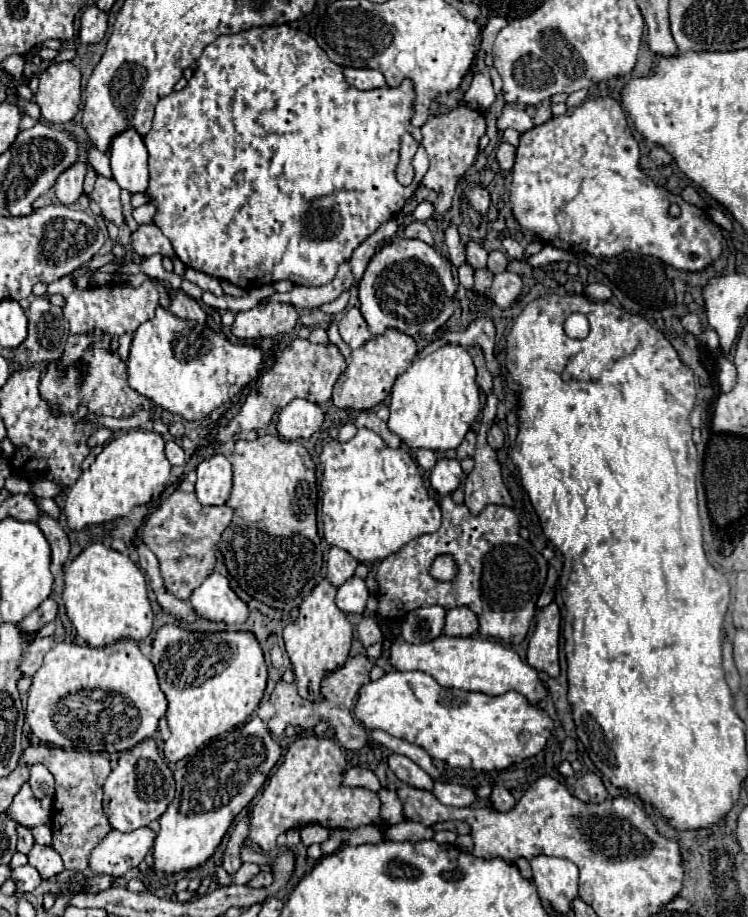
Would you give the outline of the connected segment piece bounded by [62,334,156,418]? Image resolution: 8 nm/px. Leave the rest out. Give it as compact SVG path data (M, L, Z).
M98 334L86 338L86 336L70 336L66 342L66 350L62 354L62 366L70 366L70 362L82 362L86 358L86 382L82 384L82 404L88 406L88 410L96 416L114 416L124 418L130 416L138 408L156 408L148 398L134 392L126 382L126 364L120 362L118 354L110 354L106 350L108 338L98 338Z

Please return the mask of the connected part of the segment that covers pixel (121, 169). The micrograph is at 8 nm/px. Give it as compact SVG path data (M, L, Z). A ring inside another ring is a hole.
M128 128L112 138L110 168L120 188L136 194L148 186L148 150L142 136Z

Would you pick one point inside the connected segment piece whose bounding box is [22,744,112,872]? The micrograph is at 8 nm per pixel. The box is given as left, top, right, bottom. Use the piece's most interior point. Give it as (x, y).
(78, 823)

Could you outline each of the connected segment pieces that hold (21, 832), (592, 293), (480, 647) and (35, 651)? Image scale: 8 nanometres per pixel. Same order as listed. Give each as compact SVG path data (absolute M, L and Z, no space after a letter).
M18 826L18 828L16 828L16 832L18 832L18 852L28 854L28 852L30 852L30 848L34 846L32 832L30 832L28 828L24 828L24 826Z
M590 284L586 286L584 294L590 298L590 300L610 300L612 298L612 290L606 286L606 284Z
M440 636L434 642L426 642L426 644L418 644L418 646L416 644L408 644L408 642L402 642L402 644L394 642L392 650L390 650L390 662L398 670L420 670L420 672L430 674L442 688L458 688L458 690L468 690L468 692L484 692L488 696L500 696L504 692L514 690L514 692L522 694L528 700L528 704L532 704L532 706L538 706L546 698L546 694L548 694L548 690L542 686L542 682L538 678L538 672L532 666L522 662L516 652L512 652L512 650L492 642L492 640Z
M36 638L34 642L30 642L24 652L22 652L22 664L20 664L20 672L22 676L34 676L36 670L42 666L42 658L44 654L50 650L50 646L54 646L56 642L60 642L60 638Z

